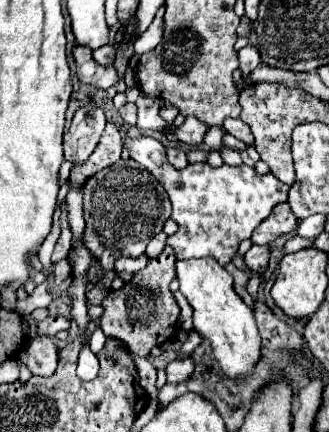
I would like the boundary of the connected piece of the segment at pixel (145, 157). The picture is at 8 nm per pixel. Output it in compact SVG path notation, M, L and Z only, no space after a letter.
M126 138L124 146L130 150L130 158L136 158L136 162L148 168L170 196L172 218L180 228L168 238L168 246L174 248L178 260L214 258L220 266L226 266L236 254L238 244L252 236L254 228L270 216L278 202L286 202L288 198L288 184L280 182L272 172L262 176L246 164L212 168L208 162L174 170L164 158L166 148L154 138Z

